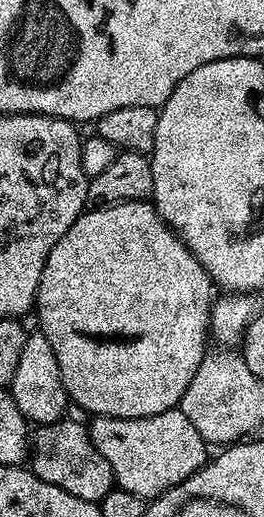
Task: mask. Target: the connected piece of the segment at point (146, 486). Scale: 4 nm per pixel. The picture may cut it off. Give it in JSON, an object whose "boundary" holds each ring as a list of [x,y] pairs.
{"boundary":[[[178,407],[141,419],[126,421],[120,417],[95,417],[92,422],[89,425],[91,442],[105,458],[105,463],[109,463],[116,486],[145,499],[160,497],[165,491],[177,487],[209,460],[208,442]]]}

